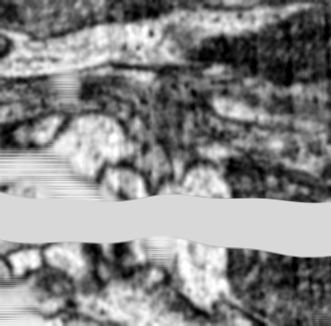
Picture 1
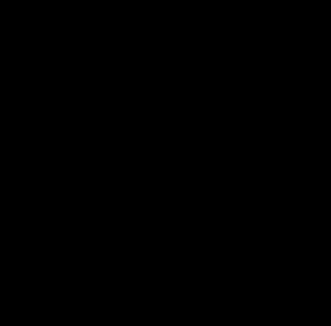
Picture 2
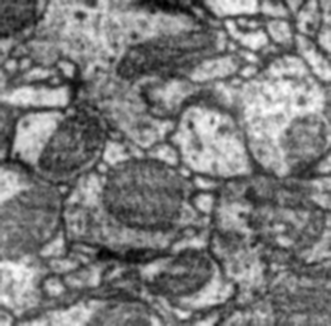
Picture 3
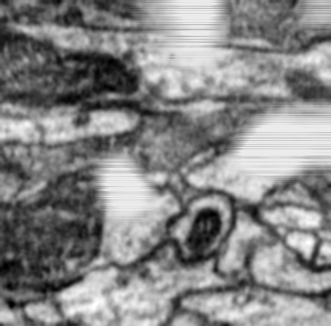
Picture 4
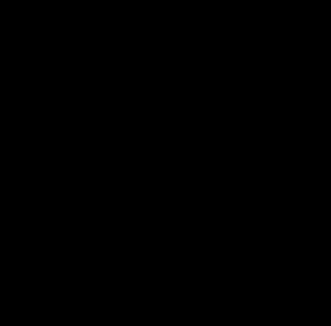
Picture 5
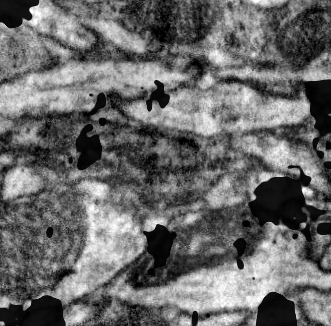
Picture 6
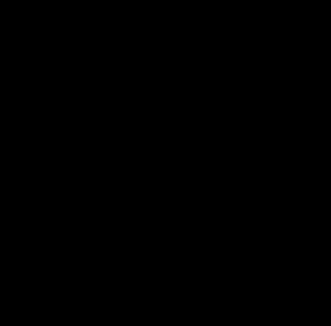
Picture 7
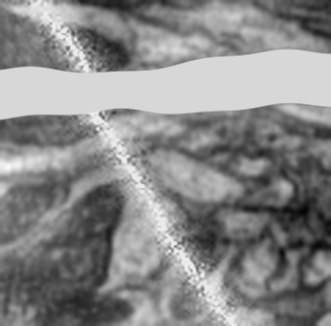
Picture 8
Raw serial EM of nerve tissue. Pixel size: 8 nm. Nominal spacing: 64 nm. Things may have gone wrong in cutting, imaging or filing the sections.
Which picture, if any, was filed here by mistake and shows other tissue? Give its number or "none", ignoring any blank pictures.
3

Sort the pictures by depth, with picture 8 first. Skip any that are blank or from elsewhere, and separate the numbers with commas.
8, 4, 1, 6

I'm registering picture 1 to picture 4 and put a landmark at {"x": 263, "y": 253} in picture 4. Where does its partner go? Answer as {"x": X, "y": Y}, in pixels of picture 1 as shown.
{"x": 64, "y": 274}

